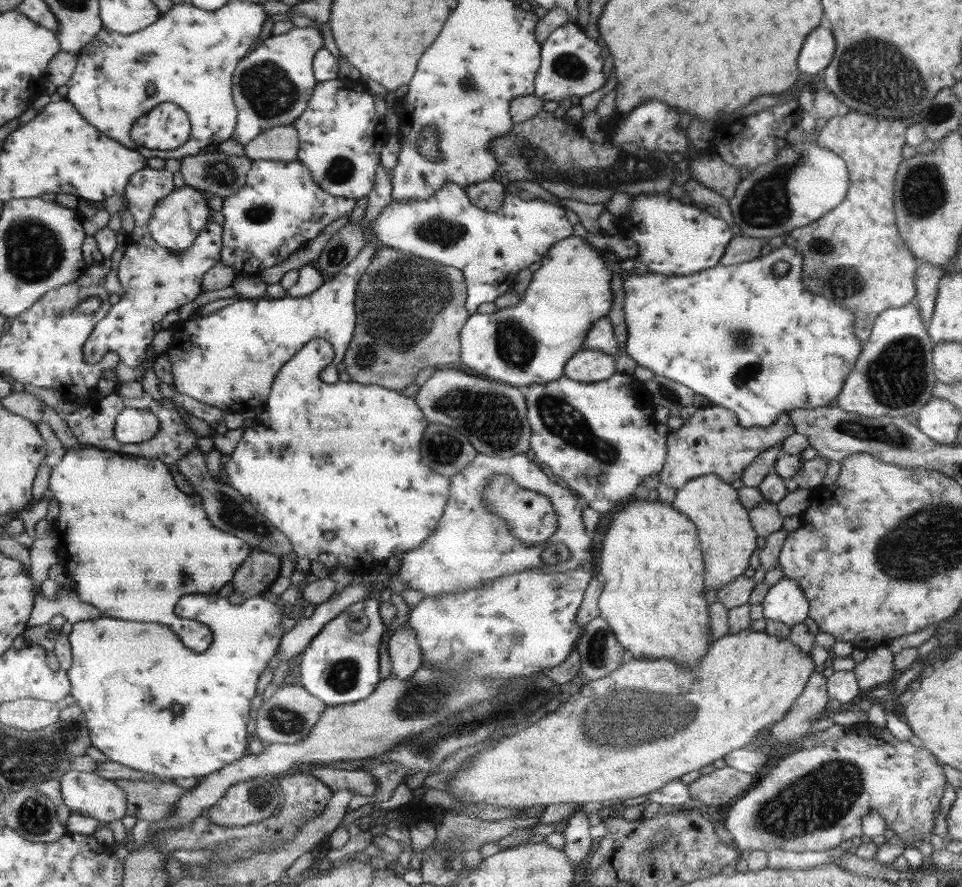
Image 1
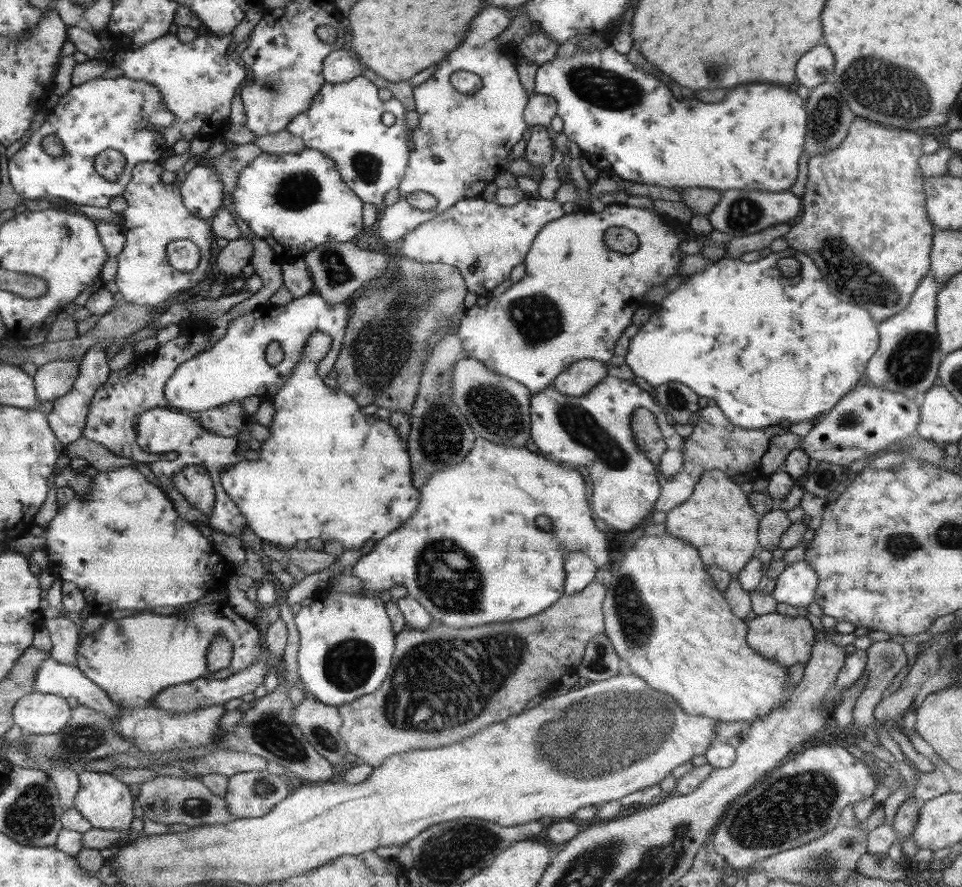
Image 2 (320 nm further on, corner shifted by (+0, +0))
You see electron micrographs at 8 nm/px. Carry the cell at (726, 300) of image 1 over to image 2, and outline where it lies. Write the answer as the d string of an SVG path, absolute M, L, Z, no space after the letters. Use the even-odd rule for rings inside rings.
M792 248L782 252L772 252L766 258L753 262L740 262L737 259L729 260L728 258L711 262L704 272L690 276L676 292L668 294L654 310L666 310L666 314L654 312L649 322L637 329L637 333L631 338L628 352L625 354L625 363L631 368L632 373L650 383L653 388L668 382L681 383L692 389L703 402L707 398L713 398L716 406L723 410L731 423L747 429L779 428L780 420L788 420L791 424L808 422L821 412L834 408L849 390L854 389L855 385L863 381L868 361L876 352L880 340L878 327L870 318L870 314L858 306L840 302L834 294L830 294L826 282L822 282L822 274L816 268L816 264L806 254ZM788 257L795 258L801 265L800 274L794 278L784 278L778 270L778 261Z

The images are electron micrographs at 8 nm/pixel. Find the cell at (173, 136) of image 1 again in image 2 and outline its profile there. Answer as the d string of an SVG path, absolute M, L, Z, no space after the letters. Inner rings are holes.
M99 77L72 85L66 95L60 96L56 107L47 111L42 126L9 158L11 183L26 200L48 194L76 205L108 207L112 198L126 190L138 163L158 162L166 150L165 138L148 126L145 129L145 123L167 127L174 121L175 114L166 108L160 89L142 79ZM44 137L58 137L64 145L63 155L54 158L46 154L41 145ZM106 149L117 150L125 158L124 170L114 182L104 180L94 168L94 157Z

